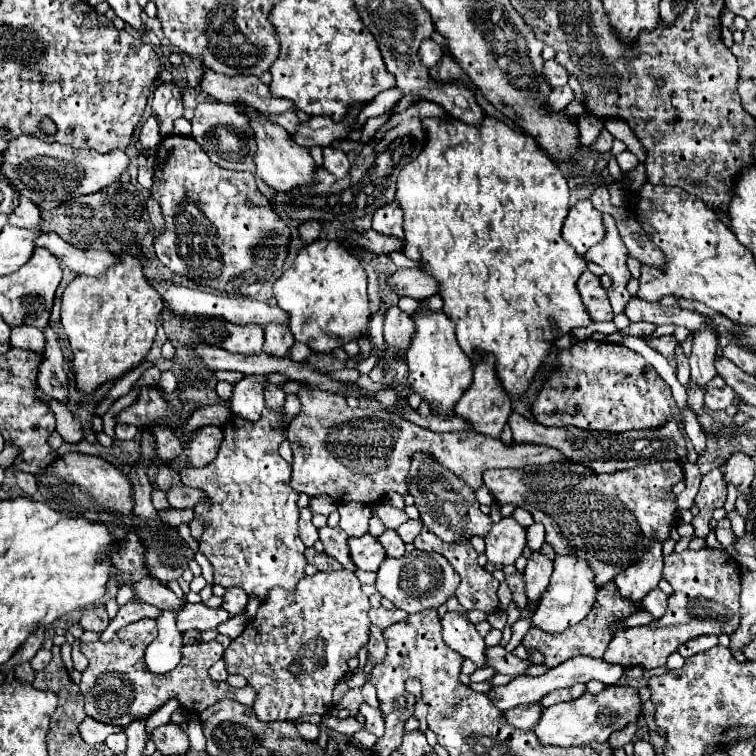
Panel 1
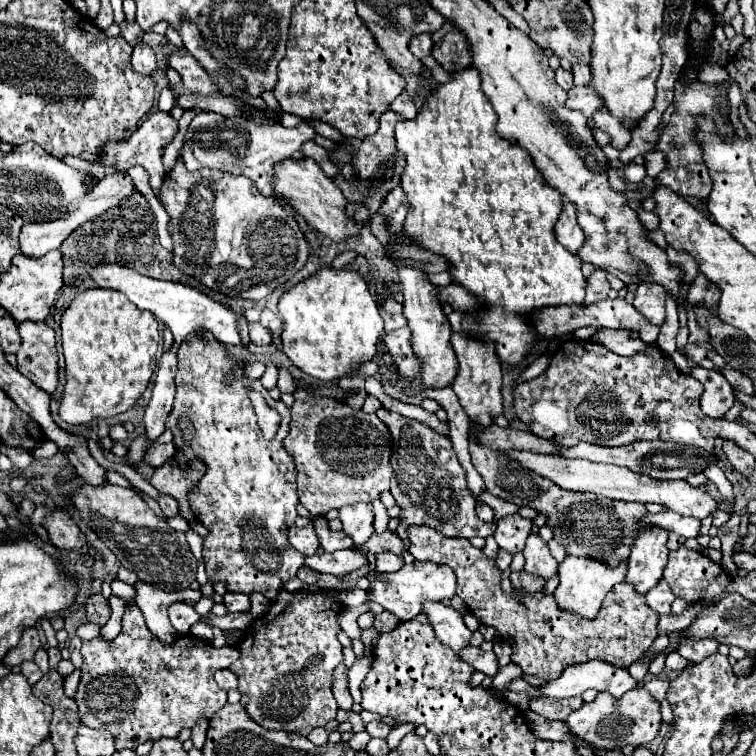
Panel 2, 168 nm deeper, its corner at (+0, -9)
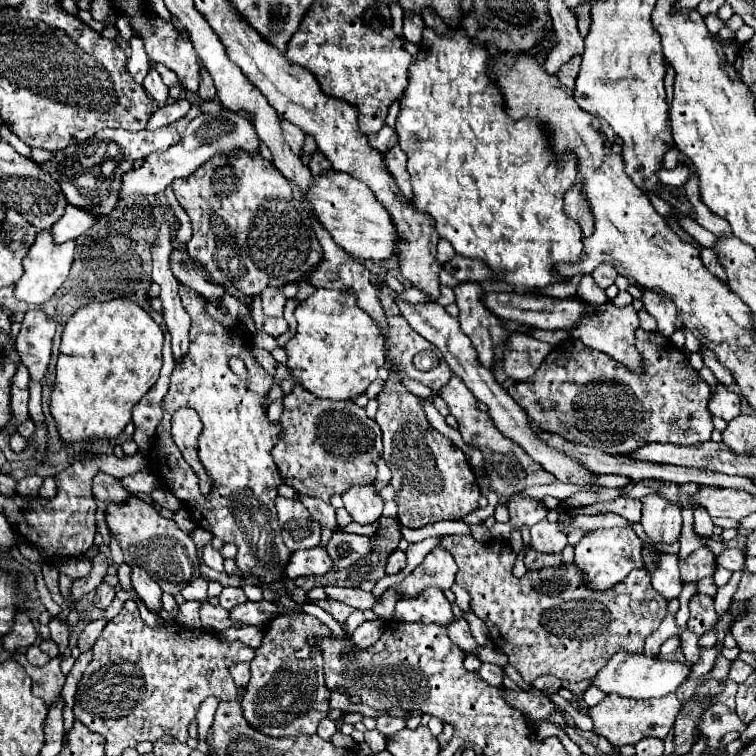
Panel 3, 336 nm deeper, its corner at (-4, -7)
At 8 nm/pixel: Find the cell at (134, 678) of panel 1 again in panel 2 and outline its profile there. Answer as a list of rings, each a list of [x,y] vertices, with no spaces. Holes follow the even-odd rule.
[[[132,604],[126,606],[122,632],[112,642],[104,642],[102,638],[84,642],[82,658],[82,678],[74,696],[82,724],[96,730],[108,730],[116,738],[116,750],[134,750],[146,740],[154,742],[164,736],[176,738],[182,728],[192,728],[198,718],[212,718],[216,710],[226,704],[226,692],[218,690],[214,682],[214,672],[230,666],[238,658],[238,650],[234,646],[214,648],[210,642],[204,642],[196,636],[182,636],[172,646],[164,646],[154,634],[150,634],[144,616],[140,614],[140,608]]]

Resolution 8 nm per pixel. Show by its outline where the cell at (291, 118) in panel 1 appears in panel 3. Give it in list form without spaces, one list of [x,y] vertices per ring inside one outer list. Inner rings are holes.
[[[174,100],[174,102],[158,108],[158,110],[150,116],[146,128],[148,128],[148,130],[156,130],[156,128],[160,128],[160,126],[168,126],[168,124],[180,120],[180,118],[182,118],[182,112],[186,112],[188,106],[190,106],[190,104],[188,104],[186,100]]]

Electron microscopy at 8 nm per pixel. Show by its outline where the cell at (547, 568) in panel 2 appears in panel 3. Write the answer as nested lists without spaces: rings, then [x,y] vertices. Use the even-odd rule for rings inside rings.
[[[542,520],[530,528],[530,534],[532,534],[532,548],[536,548],[538,552],[560,552],[568,544],[566,534],[560,532],[556,522]]]

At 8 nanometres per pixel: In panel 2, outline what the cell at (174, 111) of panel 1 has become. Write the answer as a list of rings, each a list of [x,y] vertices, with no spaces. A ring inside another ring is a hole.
[[[158,110],[158,112],[150,114],[150,116],[146,118],[146,122],[142,122],[142,126],[132,134],[132,138],[130,138],[128,142],[120,142],[120,144],[112,142],[112,144],[108,144],[108,146],[104,148],[106,154],[104,154],[104,158],[102,158],[100,164],[116,164],[120,170],[128,170],[128,168],[132,168],[132,166],[136,166],[136,164],[144,166],[144,168],[148,170],[150,178],[152,178],[152,190],[154,190],[154,194],[158,196],[160,186],[162,186],[162,180],[164,180],[162,152],[164,152],[164,146],[168,146],[168,144],[172,142],[172,138],[174,138],[176,132],[178,132],[178,122],[176,122],[176,118],[172,118],[170,112]]]

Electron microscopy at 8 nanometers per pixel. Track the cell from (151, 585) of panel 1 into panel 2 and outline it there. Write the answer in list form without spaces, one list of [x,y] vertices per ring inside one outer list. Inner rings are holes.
[[[174,602],[172,606],[168,606],[168,614],[170,614],[172,626],[180,630],[180,634],[186,634],[190,626],[200,618],[200,614],[188,602]]]

